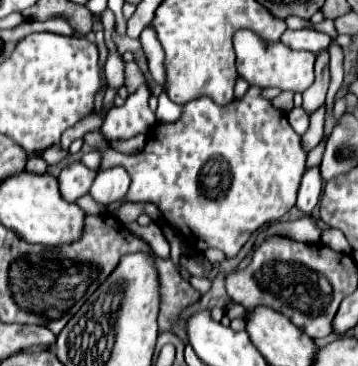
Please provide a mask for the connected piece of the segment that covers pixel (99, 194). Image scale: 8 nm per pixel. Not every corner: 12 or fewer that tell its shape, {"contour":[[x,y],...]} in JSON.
{"contour":[[123,167],[97,171],[89,193],[97,203],[123,199],[129,173]]}

